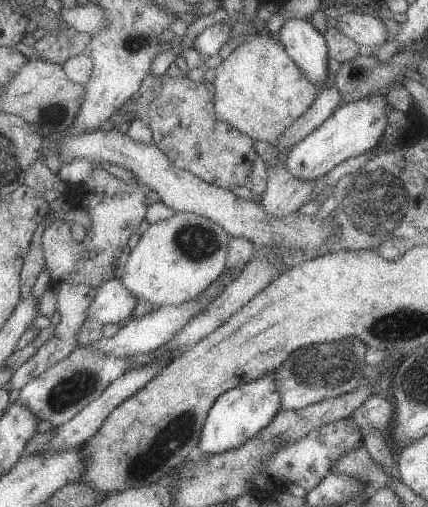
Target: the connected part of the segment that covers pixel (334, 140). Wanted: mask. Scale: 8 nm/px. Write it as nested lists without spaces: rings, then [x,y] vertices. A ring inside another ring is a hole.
[[[379,92],[374,97],[342,105],[323,122],[317,130],[299,141],[287,156],[286,167],[291,174],[300,179],[317,180],[326,176],[335,166],[347,158],[359,156],[376,149],[383,140],[387,114],[392,107],[387,103],[386,92]]]

